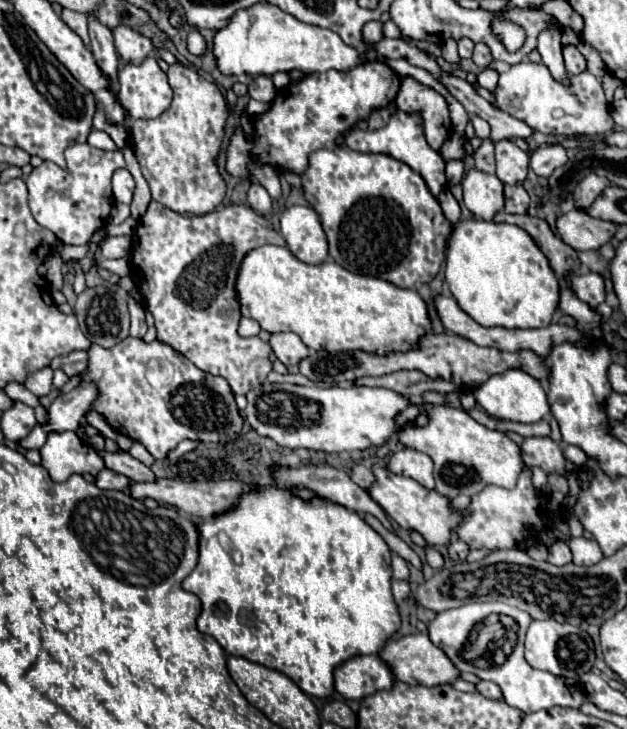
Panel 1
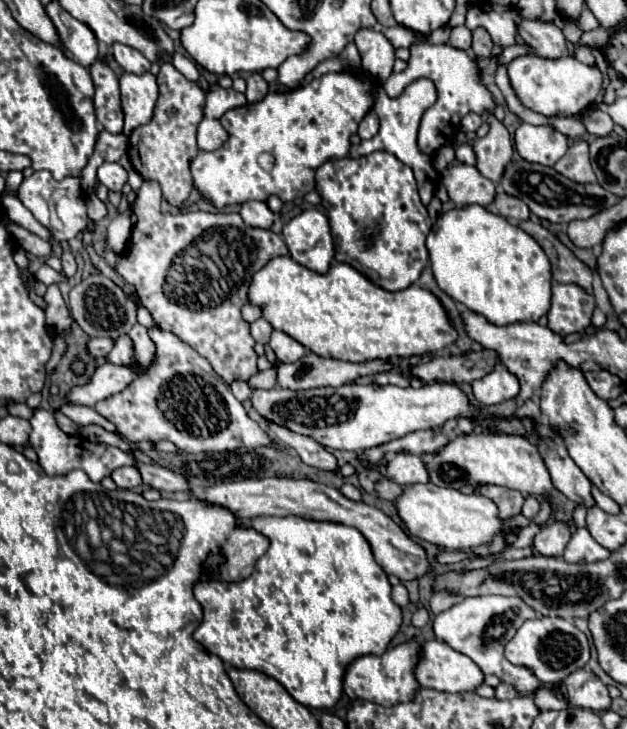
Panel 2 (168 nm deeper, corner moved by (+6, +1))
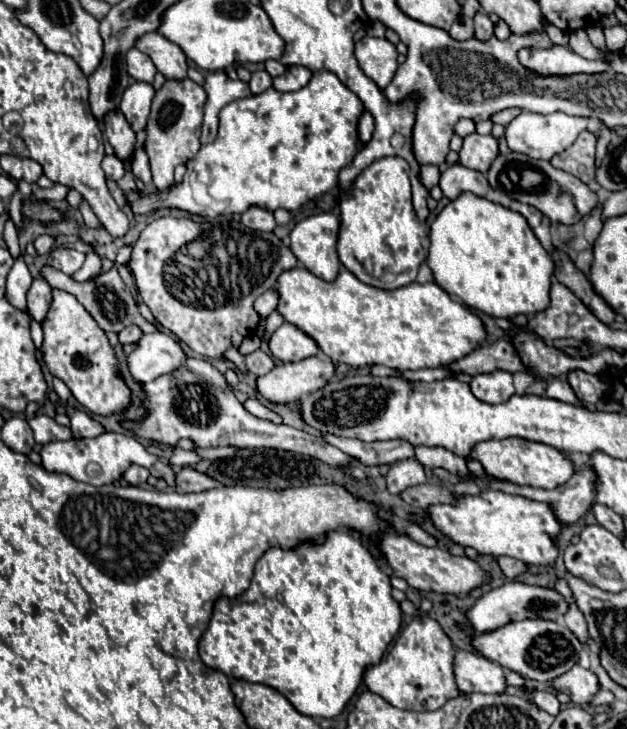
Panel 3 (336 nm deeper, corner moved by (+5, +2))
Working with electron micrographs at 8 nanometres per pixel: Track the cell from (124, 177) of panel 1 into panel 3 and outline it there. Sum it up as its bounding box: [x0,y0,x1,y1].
[101,156,125,180]

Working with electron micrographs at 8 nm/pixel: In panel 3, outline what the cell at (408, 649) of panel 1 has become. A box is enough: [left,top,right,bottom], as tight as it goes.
[455,650,507,692]

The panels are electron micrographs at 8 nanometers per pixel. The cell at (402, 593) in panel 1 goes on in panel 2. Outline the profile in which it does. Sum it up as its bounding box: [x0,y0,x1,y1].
[392,583,408,607]

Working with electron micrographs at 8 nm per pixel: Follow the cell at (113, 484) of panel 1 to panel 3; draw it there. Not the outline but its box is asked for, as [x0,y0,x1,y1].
[123,464,149,486]

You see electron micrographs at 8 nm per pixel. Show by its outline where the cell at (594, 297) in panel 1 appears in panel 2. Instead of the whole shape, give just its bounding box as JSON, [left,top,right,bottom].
[548,283,594,335]

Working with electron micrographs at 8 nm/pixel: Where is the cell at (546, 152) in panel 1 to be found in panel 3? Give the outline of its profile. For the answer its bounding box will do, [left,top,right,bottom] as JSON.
[505,112,587,160]

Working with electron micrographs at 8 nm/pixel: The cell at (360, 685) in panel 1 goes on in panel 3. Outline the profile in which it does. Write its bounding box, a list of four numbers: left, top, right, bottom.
[365,614,459,710]

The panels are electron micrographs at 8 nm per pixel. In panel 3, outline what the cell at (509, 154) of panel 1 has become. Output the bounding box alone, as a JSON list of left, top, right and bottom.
[459,132,499,172]

